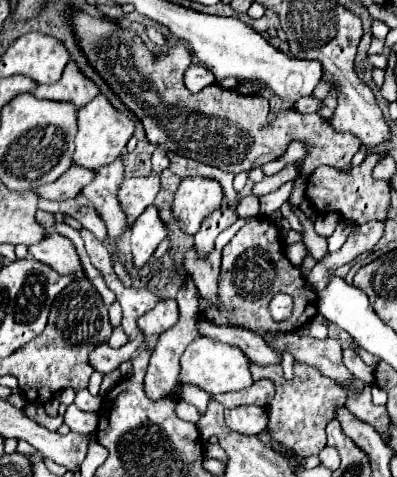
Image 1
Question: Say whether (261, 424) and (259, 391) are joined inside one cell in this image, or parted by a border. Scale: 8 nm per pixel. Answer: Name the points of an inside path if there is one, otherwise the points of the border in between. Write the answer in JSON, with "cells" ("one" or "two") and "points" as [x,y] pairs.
{"cells":"two","points":[[225,409],[232,409],[240,406],[249,405],[267,407]]}

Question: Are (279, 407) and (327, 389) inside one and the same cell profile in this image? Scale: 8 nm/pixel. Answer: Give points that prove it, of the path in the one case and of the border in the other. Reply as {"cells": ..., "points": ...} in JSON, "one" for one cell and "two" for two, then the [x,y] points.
{"cells":"one","points":[[304,402]]}

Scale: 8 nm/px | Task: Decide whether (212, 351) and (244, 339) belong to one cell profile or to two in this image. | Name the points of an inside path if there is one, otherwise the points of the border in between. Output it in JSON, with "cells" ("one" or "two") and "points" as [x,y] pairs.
{"cells":"two","points":[[199,335],[243,350],[251,363]]}

